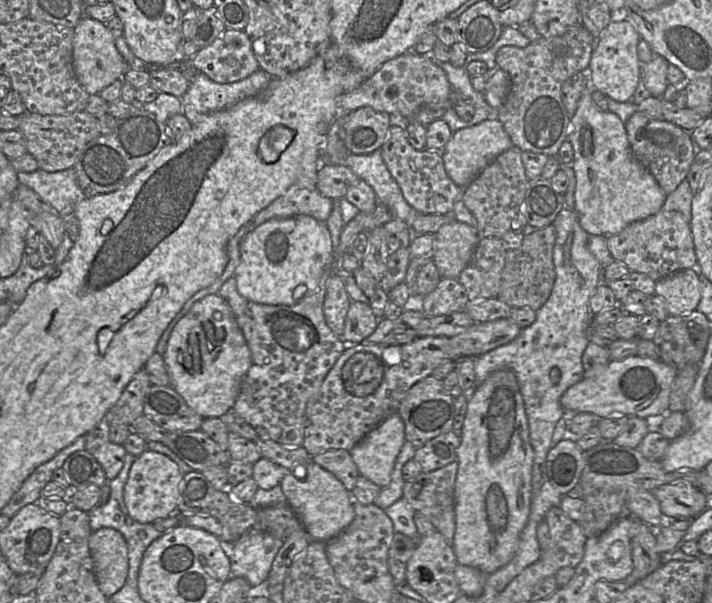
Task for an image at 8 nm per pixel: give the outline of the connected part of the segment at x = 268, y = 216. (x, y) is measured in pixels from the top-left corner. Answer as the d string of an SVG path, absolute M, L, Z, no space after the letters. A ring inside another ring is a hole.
M292 186L254 216L252 224L258 227L272 219L284 219L297 215L308 215L325 223L332 208L333 200L323 196L318 189L309 190L301 186Z

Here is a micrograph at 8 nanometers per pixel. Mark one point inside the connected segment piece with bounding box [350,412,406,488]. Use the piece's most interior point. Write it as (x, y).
(375, 455)

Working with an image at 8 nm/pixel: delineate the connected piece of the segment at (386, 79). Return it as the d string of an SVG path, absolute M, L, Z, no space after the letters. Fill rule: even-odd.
M409 51L385 62L361 86L344 93L339 99L340 115L370 107L377 112L389 114L394 120L406 120L422 105L448 100L451 91L445 71L432 60L432 52L430 55L419 55Z

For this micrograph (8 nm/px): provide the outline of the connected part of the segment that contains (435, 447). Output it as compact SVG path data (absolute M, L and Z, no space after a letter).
M453 430L441 434L429 441L422 447L416 449L413 460L421 467L423 473L428 473L440 469L456 460L456 450L459 447L461 439Z

